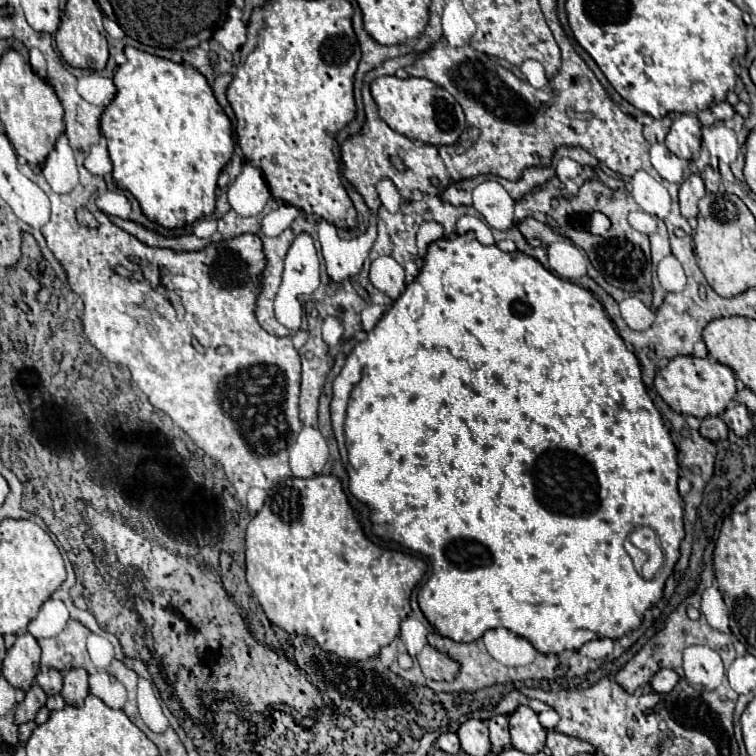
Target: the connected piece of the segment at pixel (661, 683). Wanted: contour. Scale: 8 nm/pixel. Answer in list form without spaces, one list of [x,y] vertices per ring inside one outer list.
[[[660,669],[652,679],[650,679],[650,689],[654,693],[668,693],[676,687],[678,675],[672,669]]]

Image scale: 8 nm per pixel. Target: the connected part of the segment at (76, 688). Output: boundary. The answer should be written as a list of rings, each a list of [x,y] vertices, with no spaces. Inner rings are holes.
[[[84,669],[64,671],[64,689],[62,697],[66,705],[82,705],[88,695],[88,673]]]

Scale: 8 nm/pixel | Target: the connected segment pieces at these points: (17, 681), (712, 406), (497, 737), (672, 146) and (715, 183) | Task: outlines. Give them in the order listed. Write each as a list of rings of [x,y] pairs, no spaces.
[[[20,633],[14,647],[6,653],[2,677],[14,687],[28,691],[40,671],[40,645],[30,633]]]
[[[692,355],[674,357],[666,369],[660,369],[654,379],[654,387],[658,395],[682,415],[692,415],[696,419],[718,417],[726,411],[726,407],[736,399],[736,377],[734,371],[714,363],[710,359],[698,359]]]
[[[496,715],[488,721],[488,729],[490,729],[490,741],[492,741],[492,751],[500,753],[500,749],[510,747],[510,725],[508,725],[508,717],[506,715]]]
[[[678,115],[666,135],[666,147],[682,159],[692,161],[700,153],[702,125],[694,115]]]
[[[706,167],[704,171],[702,171],[702,179],[704,179],[704,185],[706,185],[706,191],[708,193],[716,193],[718,191],[718,187],[720,187],[720,173],[718,171],[714,171],[712,167]]]

